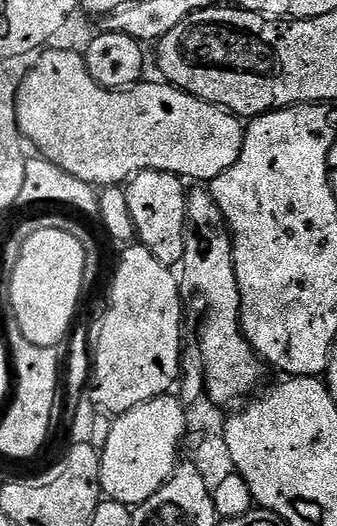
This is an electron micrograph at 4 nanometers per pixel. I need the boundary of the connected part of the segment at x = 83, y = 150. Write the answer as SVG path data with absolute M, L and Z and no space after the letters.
M79 50L47 51L39 56L41 59L37 61L36 68L24 80L19 80L16 123L20 126L21 136L29 144L32 142L43 158L66 169L66 173L103 189L127 184L140 171L165 171L185 181L211 181L226 173L226 169L238 161L245 128L241 116L179 91L167 81L141 81L123 89L103 87L90 77Z

